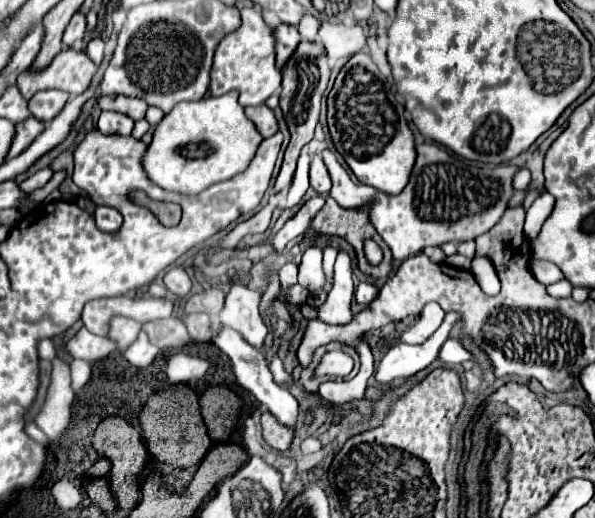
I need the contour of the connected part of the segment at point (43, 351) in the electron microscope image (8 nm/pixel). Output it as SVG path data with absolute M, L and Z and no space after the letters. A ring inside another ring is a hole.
M42 340L42 344L38 344L38 354L42 360L54 360L56 358L56 348L52 340Z

